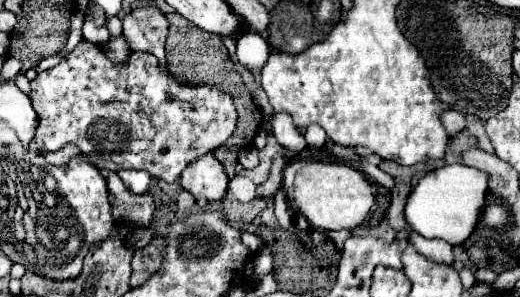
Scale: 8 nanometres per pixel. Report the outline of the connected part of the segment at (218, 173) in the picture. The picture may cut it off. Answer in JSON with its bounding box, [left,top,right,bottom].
[180,153,228,203]

